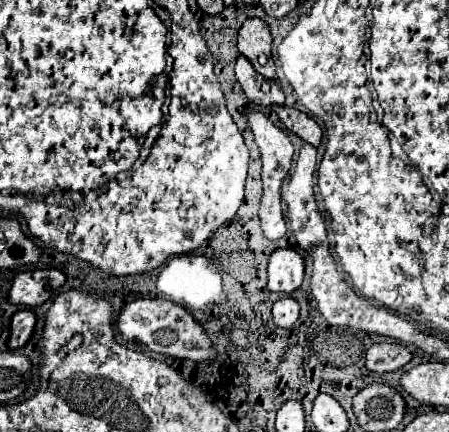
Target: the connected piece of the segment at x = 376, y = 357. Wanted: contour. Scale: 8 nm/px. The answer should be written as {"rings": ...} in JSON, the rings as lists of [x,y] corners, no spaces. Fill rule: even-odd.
{"rings":[[[377,343],[371,345],[365,353],[365,367],[375,373],[397,371],[411,361],[411,353],[405,345],[399,343]]]}

